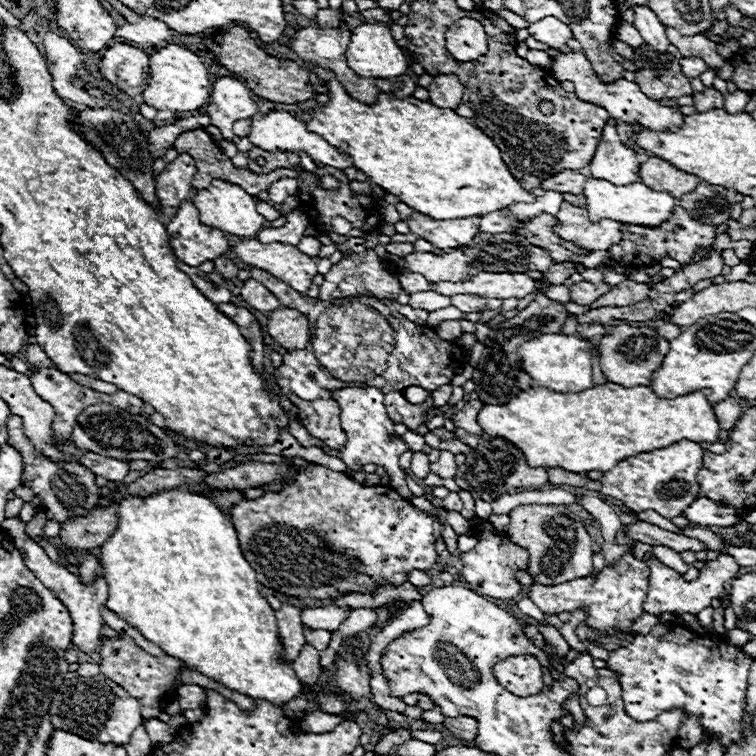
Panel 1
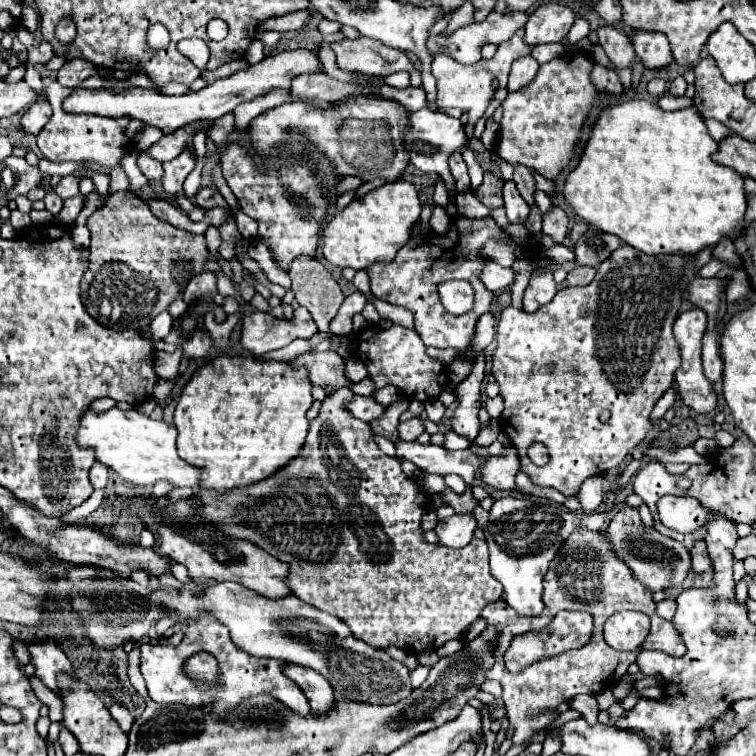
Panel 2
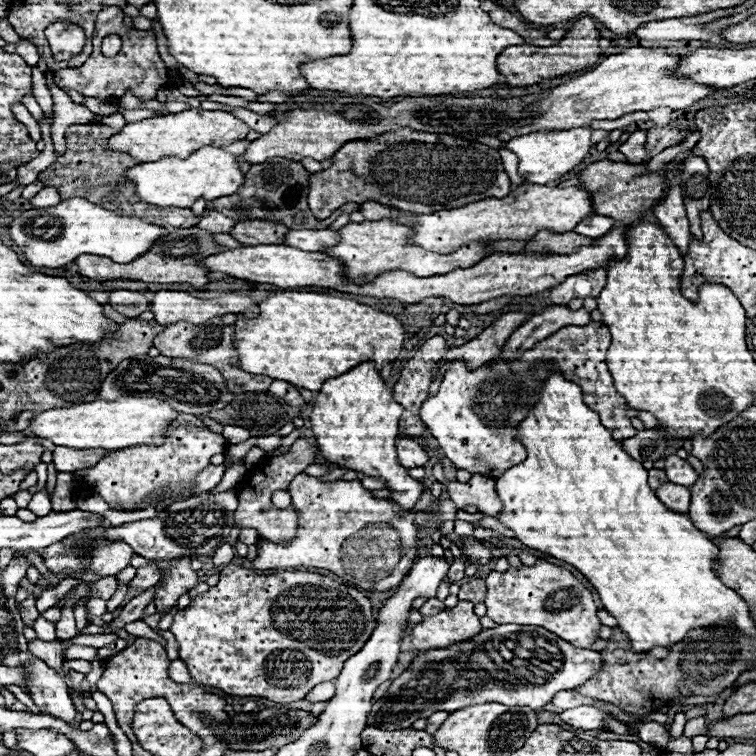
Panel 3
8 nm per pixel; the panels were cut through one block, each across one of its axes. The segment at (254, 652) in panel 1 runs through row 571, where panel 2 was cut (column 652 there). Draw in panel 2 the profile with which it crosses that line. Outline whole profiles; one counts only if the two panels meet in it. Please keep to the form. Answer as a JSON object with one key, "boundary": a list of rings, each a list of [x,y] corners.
{"boundary":[[[630,100],[630,102],[622,102],[618,106],[606,108],[600,112],[598,120],[594,122],[592,130],[590,130],[590,138],[584,146],[584,152],[580,156],[578,166],[568,174],[566,182],[564,182],[564,200],[572,206],[572,210],[584,218],[588,224],[618,236],[620,240],[624,240],[626,244],[634,246],[636,250],[642,250],[644,254],[666,254],[666,252],[684,252],[684,254],[696,254],[700,252],[704,246],[716,246],[718,240],[722,236],[738,236],[744,228],[744,210],[746,210],[746,194],[744,194],[744,180],[740,174],[736,174],[732,168],[726,168],[722,164],[716,164],[710,154],[716,152],[716,140],[710,138],[702,116],[696,114],[696,108],[686,108],[680,112],[666,112],[662,110],[658,104],[648,102],[648,100]]]}

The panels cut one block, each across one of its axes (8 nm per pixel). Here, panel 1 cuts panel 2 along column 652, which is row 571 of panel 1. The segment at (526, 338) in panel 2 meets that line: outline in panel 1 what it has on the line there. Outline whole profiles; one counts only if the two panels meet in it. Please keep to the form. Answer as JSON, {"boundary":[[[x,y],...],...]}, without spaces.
{"boundary":[[[318,464],[282,492],[264,492],[262,498],[234,504],[230,520],[234,522],[240,550],[256,570],[258,582],[294,598],[340,598],[382,584],[404,584],[410,570],[426,572],[436,564],[438,556],[434,550],[432,518],[416,510],[392,486],[364,486],[342,472]]]}

